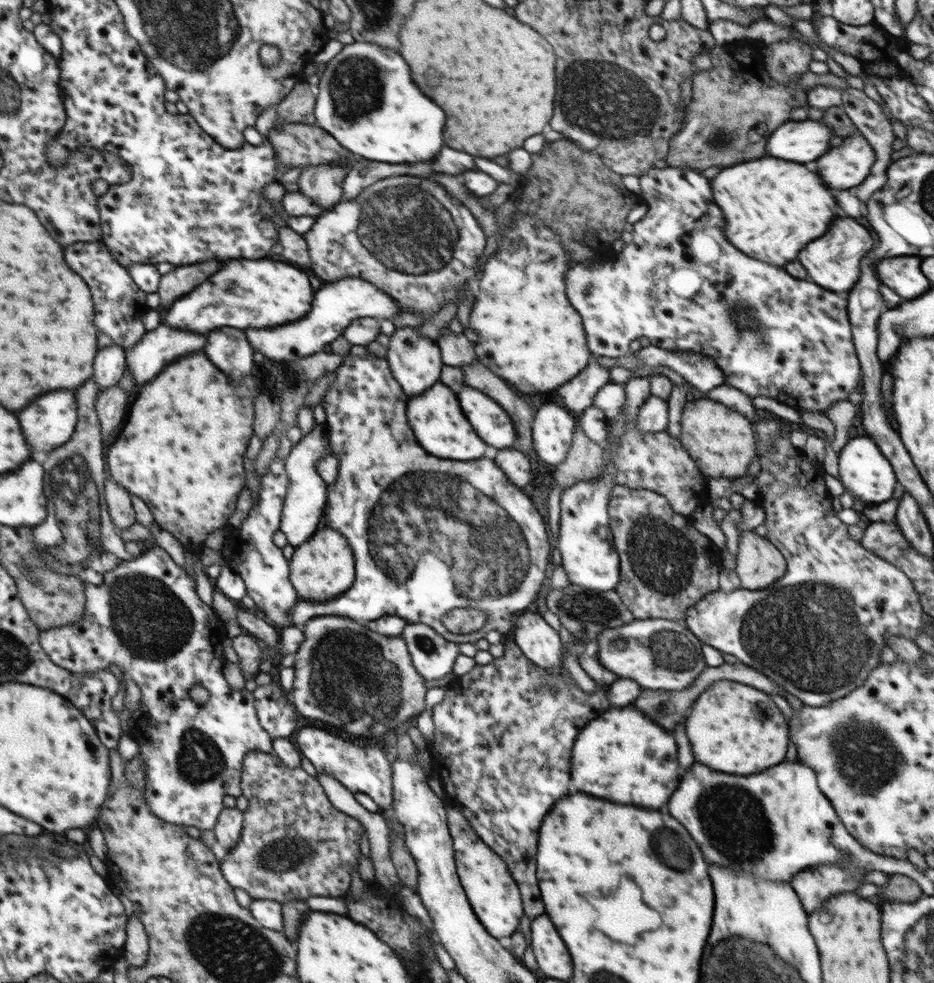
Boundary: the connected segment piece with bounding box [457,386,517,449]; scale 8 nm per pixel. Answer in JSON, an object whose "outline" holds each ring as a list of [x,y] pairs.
{"outline":[[[464,386],[464,390],[458,392],[457,398],[476,434],[488,446],[508,449],[514,446],[517,441],[514,424],[504,408],[500,408],[490,396]]]}

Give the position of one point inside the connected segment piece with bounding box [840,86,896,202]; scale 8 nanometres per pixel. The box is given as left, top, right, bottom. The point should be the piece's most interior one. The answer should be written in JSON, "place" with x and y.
{"place":[867,115]}

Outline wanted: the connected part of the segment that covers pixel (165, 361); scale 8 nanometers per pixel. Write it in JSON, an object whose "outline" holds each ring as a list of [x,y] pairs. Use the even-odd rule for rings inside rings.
{"outline":[[[160,323],[156,329],[149,330],[136,345],[126,350],[125,369],[132,375],[134,385],[148,384],[150,380],[154,380],[162,372],[162,368],[166,368],[178,356],[196,352],[196,350],[202,352],[205,348],[205,342],[208,341],[206,336],[207,334],[194,334],[188,330],[180,330]]]}

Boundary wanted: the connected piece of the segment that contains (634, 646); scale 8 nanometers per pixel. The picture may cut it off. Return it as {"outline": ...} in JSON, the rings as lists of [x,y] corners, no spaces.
{"outline":[[[665,618],[634,619],[624,626],[608,628],[598,636],[599,659],[602,668],[615,672],[619,679],[636,681],[643,689],[684,690],[692,686],[698,675],[706,669],[701,641],[686,624]]]}

